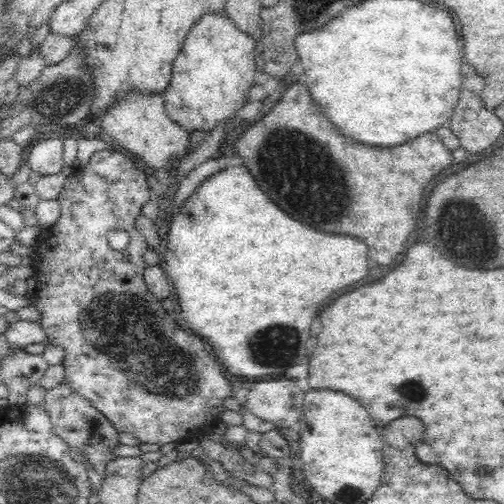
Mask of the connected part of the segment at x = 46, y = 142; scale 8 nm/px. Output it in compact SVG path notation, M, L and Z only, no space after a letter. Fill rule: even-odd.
M45 138L30 145L27 164L41 176L58 174L62 170L62 139Z

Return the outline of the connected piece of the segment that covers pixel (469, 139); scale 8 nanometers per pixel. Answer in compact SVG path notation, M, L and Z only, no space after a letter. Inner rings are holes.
M466 62L462 64L462 74L464 74L464 82L462 82L459 101L446 126L459 138L460 146L464 150L470 152L470 154L476 154L476 152L490 148L500 138L502 120L494 112L490 112L491 109L487 109L482 104L481 94L482 88L485 86L484 80Z

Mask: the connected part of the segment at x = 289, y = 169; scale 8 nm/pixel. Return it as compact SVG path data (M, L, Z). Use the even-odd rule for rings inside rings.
M302 80L288 85L286 89L282 91L283 96L278 100L278 104L236 140L234 149L238 152L238 156L244 158L244 164L248 166L248 170L252 172L252 176L256 178L258 186L260 186L284 212L288 212L292 218L296 218L296 220L300 220L300 222L304 222L304 224L310 224L312 228L318 228L318 226L322 228L326 222L334 222L334 218L336 218L336 216L342 216L342 214L344 214L344 218L352 218L352 214L348 214L348 210L350 210L350 208L348 208L348 206L350 206L348 190L354 190L354 186L356 186L356 188L358 188L358 224L360 224L360 226L358 226L358 232L354 232L352 236L358 236L360 240L364 240L364 242L368 244L368 256L370 256L372 260L376 260L376 262L382 264L382 266L392 264L392 262L398 258L398 254L404 250L404 244L406 244L410 232L416 228L416 218L420 216L420 202L422 202L424 188L428 186L428 182L430 182L434 176L438 176L444 168L448 168L448 166L452 164L452 151L446 145L442 144L442 142L436 138L436 134L432 134L432 132L422 134L422 136L418 136L418 138L414 138L414 140L410 140L410 142L399 144L396 148L362 146L362 144L358 144L358 142L354 142L354 140L348 142L348 138L344 138L338 130L334 130L334 126L330 124L330 120L324 116L323 112L320 112L318 105L313 101L308 87Z

